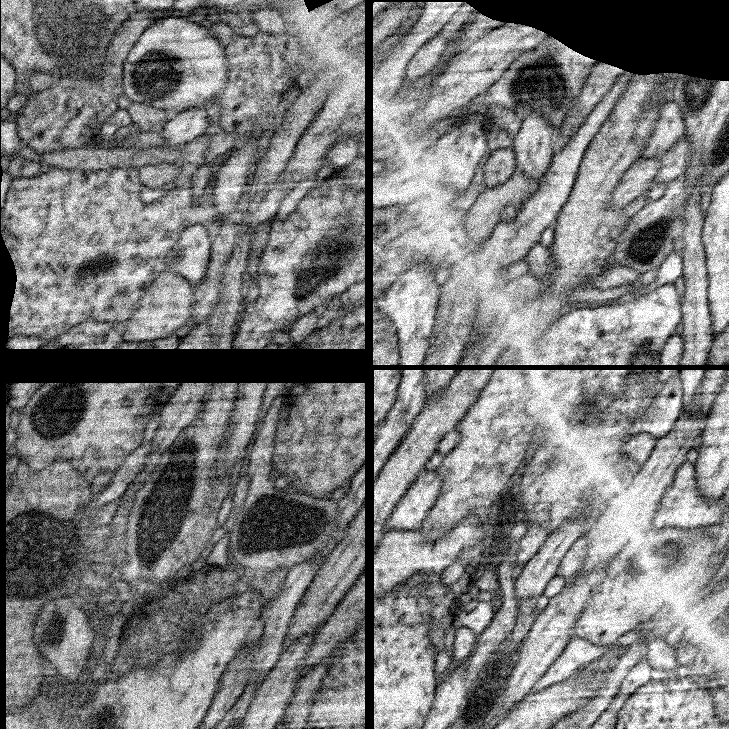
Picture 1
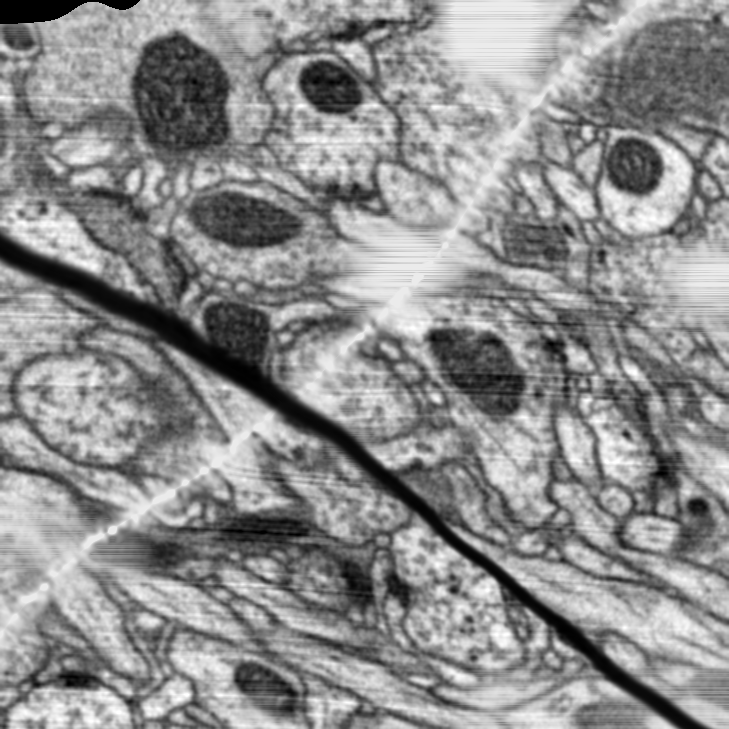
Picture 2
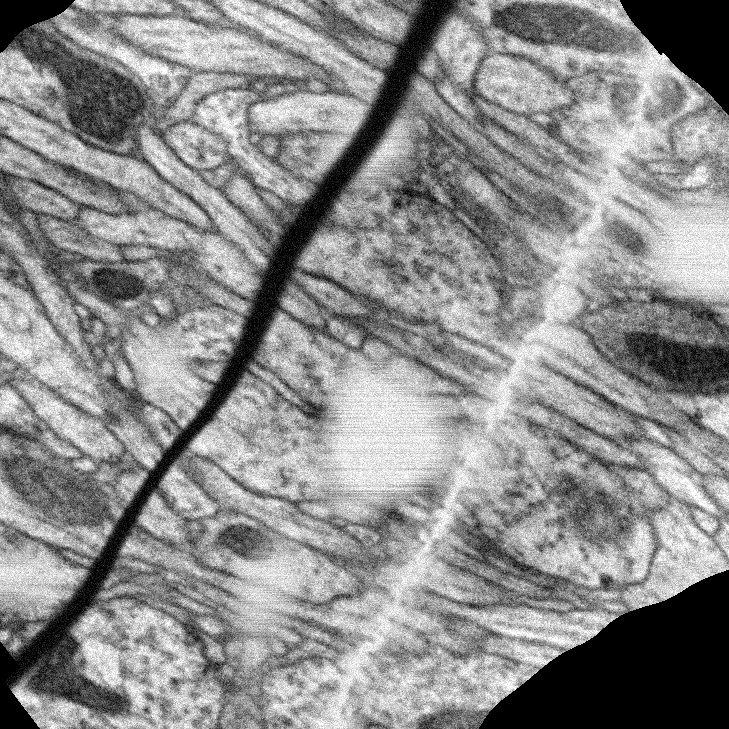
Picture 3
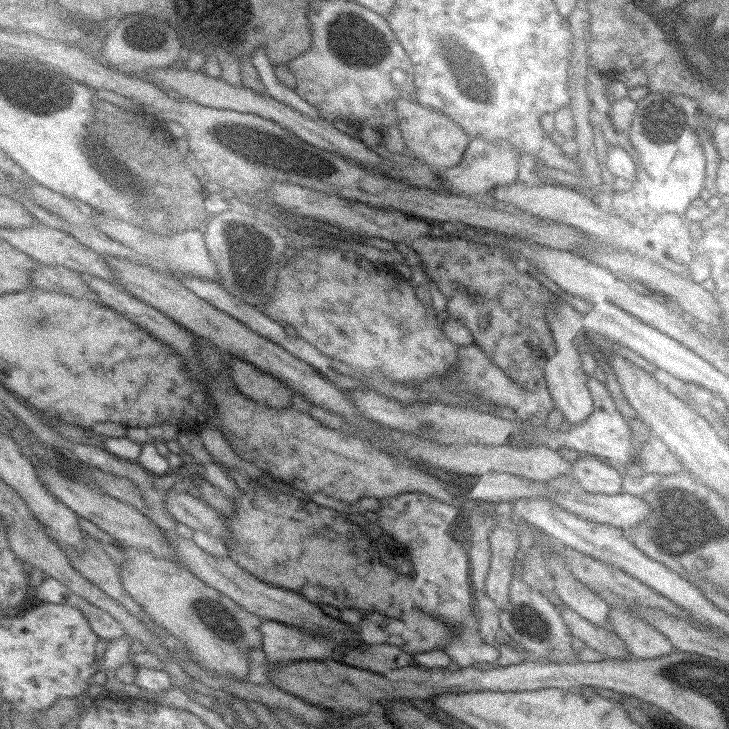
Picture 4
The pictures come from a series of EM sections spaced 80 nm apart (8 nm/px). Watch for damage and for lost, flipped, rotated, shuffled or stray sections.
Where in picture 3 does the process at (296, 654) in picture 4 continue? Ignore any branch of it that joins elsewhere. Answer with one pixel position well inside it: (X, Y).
(186, 497)

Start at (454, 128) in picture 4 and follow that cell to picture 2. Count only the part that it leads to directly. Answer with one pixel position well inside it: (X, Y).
(413, 200)

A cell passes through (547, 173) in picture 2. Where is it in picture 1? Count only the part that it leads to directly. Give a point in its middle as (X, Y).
(179, 131)

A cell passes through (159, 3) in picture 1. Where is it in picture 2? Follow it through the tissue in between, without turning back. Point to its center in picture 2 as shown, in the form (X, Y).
(720, 162)

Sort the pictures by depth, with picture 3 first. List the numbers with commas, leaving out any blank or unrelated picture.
3, 4, 1, 2

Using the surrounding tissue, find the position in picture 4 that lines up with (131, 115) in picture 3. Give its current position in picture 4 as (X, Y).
(648, 505)

